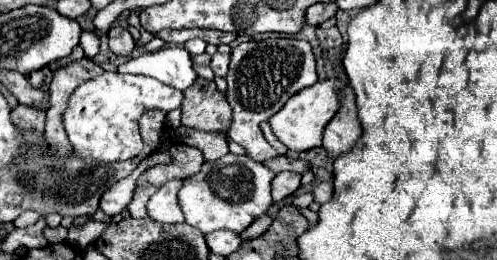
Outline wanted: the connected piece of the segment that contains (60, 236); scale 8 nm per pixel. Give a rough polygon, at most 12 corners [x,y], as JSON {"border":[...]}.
{"border":[[47,227],[43,236],[48,244],[66,242],[68,229]]}

